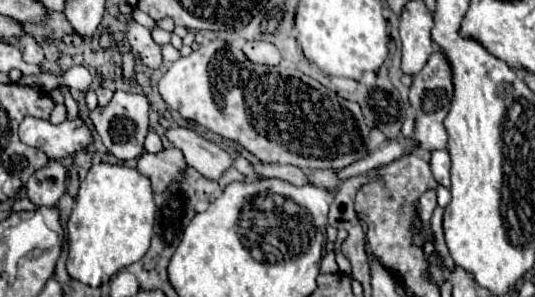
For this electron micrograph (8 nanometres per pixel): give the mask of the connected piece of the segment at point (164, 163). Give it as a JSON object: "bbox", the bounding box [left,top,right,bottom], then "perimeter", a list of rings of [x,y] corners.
{"bbox":[138,149,186,193],"perimeter":[[[164,149],[158,155],[142,153],[138,159],[138,171],[150,179],[152,191],[162,193],[166,183],[180,179],[180,171],[186,167],[184,155],[178,149]]]}

